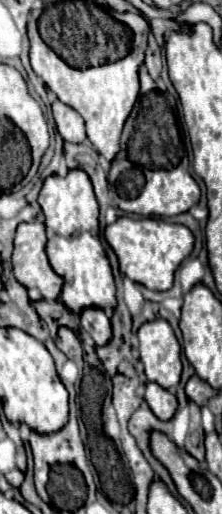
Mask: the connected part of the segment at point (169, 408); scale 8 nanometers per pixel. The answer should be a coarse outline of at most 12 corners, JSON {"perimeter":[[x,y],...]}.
{"perimeter":[[146,383],[152,413],[168,421],[178,407],[176,397],[158,383]]}

